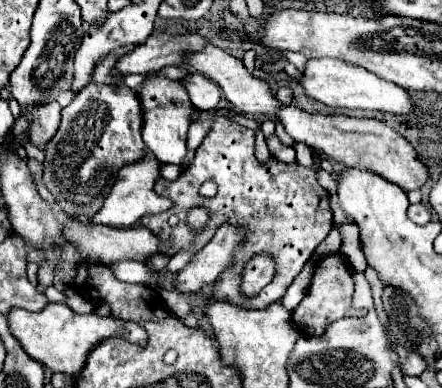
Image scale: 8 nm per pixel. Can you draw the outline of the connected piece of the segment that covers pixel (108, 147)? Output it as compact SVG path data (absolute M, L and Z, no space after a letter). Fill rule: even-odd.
M84 86L72 102L62 110L58 134L46 144L44 186L54 194L60 208L70 218L92 218L110 192L116 172L144 158L144 142L140 138L142 112L136 90L128 86Z

